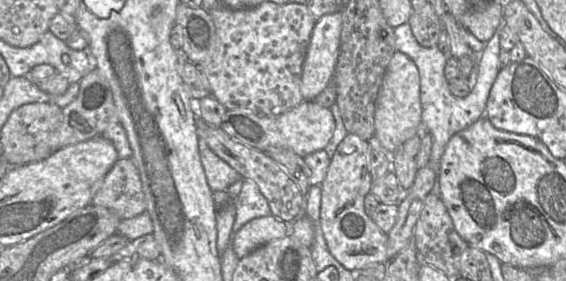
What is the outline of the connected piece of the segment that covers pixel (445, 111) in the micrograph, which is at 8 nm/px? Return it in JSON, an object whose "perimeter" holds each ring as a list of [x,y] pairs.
{"perimeter":[[[408,23],[395,27],[394,35],[395,49],[407,55],[416,64],[419,71],[422,129],[426,130],[432,137],[431,157],[428,165],[431,165],[435,172],[435,178],[437,176],[439,181],[441,155],[450,138],[485,115],[490,90],[500,69],[503,67],[499,59],[501,51],[499,29],[492,39],[485,43],[480,54],[475,84],[471,92],[463,98],[456,97],[451,93],[449,81],[445,76],[447,60],[452,56],[445,54],[437,47],[427,48],[421,46]]]}

